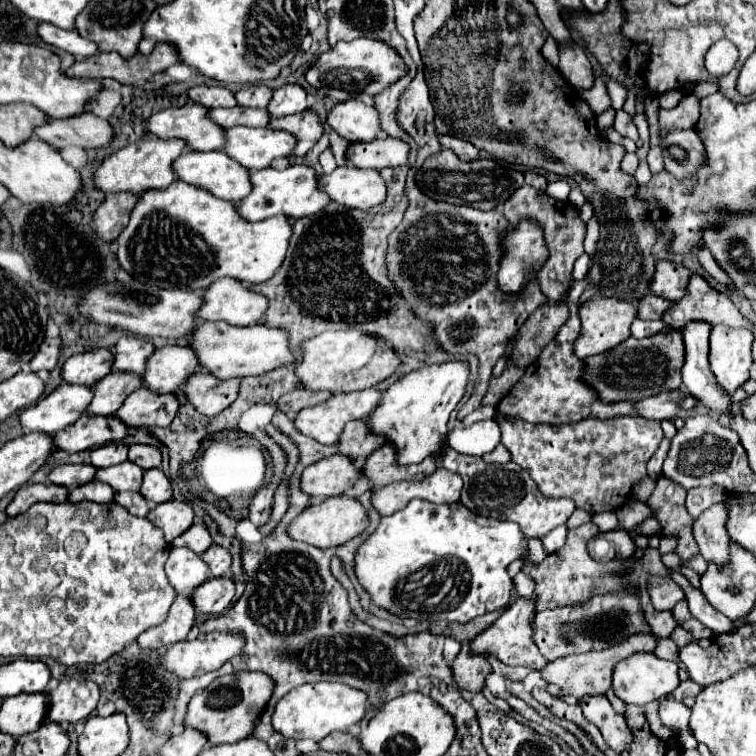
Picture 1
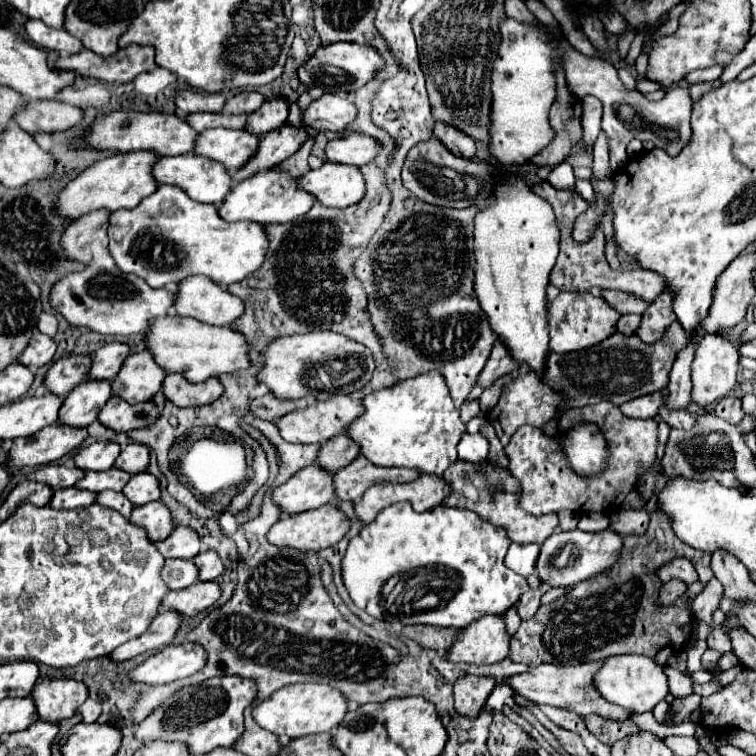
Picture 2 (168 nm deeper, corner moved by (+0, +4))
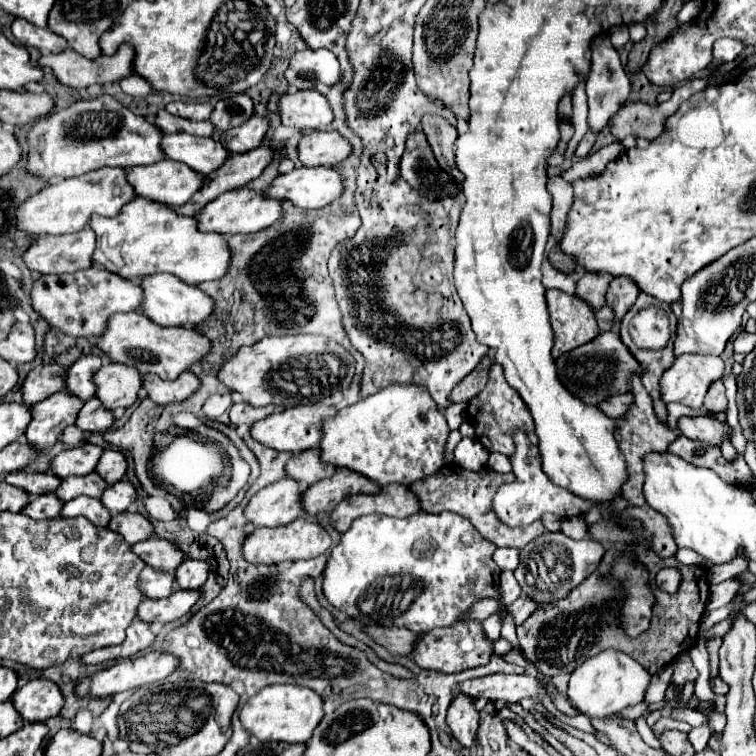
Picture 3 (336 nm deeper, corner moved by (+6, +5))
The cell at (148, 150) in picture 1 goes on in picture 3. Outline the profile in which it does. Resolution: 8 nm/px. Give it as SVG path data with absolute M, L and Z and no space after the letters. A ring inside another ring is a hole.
M97 169L81 177L63 179L55 185L49 185L23 201L15 209L15 227L23 229L23 233L29 235L63 235L63 233L75 233L81 231L91 215L101 217L115 217L125 203L129 203L135 197L133 187L125 179L123 169Z

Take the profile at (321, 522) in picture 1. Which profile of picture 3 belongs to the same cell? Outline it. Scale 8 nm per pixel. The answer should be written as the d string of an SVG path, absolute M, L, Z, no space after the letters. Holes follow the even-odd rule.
M305 517L295 519L291 525L279 529L255 529L245 537L243 543L243 557L249 563L261 565L277 565L283 561L299 561L299 559L313 559L323 555L331 547L329 533L317 521L305 521Z

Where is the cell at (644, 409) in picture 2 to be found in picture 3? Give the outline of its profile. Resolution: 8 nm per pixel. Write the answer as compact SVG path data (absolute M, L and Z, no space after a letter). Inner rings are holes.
M623 393L623 395L613 395L613 397L607 397L599 403L599 409L611 417L611 419L619 419L627 409L629 405L633 403L633 397L631 393Z

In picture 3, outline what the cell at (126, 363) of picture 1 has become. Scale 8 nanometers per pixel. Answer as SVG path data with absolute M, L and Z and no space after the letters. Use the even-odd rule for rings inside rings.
M87 355L77 359L69 369L67 369L67 391L81 401L87 401L95 395L95 385L93 385L93 375L101 369L101 359L97 355Z

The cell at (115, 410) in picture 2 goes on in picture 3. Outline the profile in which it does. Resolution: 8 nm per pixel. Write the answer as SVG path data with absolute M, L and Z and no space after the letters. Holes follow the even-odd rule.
M89 399L85 401L85 405L81 407L75 427L79 427L81 431L107 431L111 429L115 417L111 415L111 411L107 411L99 401Z

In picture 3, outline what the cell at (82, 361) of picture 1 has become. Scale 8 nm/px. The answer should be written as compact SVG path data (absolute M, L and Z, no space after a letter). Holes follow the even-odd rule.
M37 365L29 371L21 385L21 397L25 405L35 405L45 397L65 389L65 369L59 365Z

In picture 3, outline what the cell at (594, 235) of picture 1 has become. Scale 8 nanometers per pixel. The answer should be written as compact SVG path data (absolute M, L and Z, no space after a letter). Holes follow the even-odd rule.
M497 363L491 365L487 387L469 401L465 413L467 413L469 423L475 427L475 435L479 439L479 443L489 453L491 451L499 451L499 453L511 457L511 453L515 451L515 443L513 443L513 437L511 437L513 431L515 429L523 429L525 433L533 431L533 417L527 411L527 405L523 403L523 399L519 397L519 393L505 381L503 369Z

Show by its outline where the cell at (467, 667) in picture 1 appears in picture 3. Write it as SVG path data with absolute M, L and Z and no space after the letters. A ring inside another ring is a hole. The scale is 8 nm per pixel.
M457 693L457 699L451 703L447 713L447 725L451 735L463 745L471 747L475 743L475 733L479 727L479 711L473 707L473 699Z

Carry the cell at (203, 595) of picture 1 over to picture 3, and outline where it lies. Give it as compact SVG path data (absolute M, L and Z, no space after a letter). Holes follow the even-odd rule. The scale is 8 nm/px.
M177 589L175 593L171 593L171 597L165 599L143 599L139 605L139 615L137 619L145 621L145 623L171 623L177 621L179 617L187 615L191 611L191 607L197 603L199 599L199 591L183 591Z

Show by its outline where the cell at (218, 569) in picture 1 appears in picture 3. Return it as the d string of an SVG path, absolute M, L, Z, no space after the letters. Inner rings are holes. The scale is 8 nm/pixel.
M185 559L179 569L175 569L175 585L179 589L197 591L207 581L207 563L205 561L189 561Z

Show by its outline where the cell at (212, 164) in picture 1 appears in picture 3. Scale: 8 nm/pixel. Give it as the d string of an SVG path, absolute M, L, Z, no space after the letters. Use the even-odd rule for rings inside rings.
M161 159L153 165L131 167L127 183L135 189L137 197L175 209L185 205L201 189L203 177L179 161Z

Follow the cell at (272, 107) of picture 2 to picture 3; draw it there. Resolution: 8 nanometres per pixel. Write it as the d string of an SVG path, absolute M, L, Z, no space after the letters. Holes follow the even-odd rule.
M253 115L243 125L233 127L225 133L225 145L227 145L227 149L231 149L231 155L247 153L261 145L261 139L263 139L267 127L269 127L267 117Z

